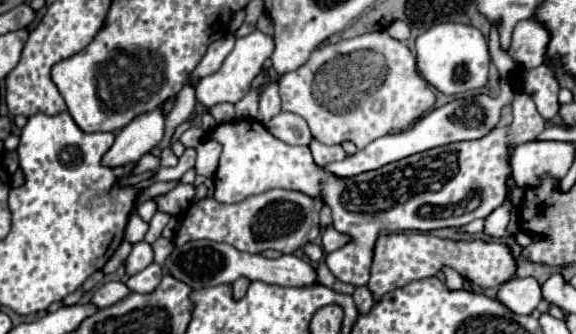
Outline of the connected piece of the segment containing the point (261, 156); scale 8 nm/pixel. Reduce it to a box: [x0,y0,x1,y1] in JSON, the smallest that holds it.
[211,83,547,287]

